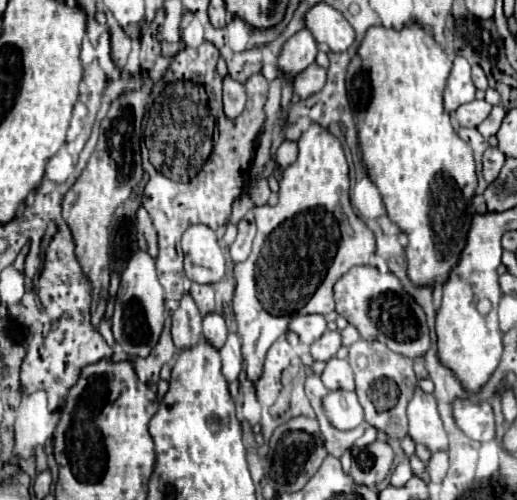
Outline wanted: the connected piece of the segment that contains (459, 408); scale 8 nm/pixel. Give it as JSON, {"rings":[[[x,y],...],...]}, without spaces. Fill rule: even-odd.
{"rings":[[[455,400],[453,416],[457,426],[477,442],[489,442],[495,438],[495,414],[489,402]]]}

